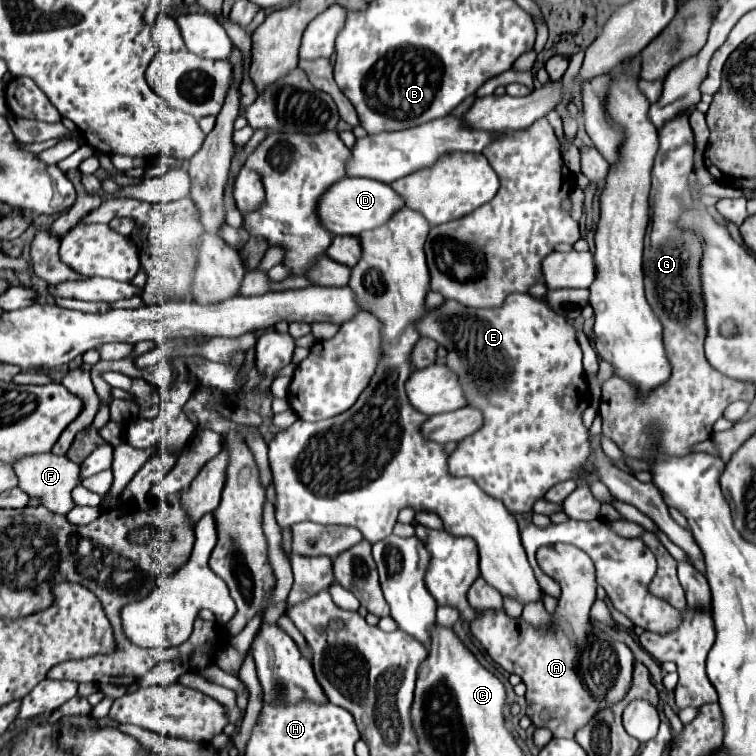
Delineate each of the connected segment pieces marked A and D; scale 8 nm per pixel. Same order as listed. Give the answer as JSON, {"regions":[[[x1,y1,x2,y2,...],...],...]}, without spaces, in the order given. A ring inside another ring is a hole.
{"regions":[[[557,543,540,547,536,559,543,572,556,579,561,587,557,608,551,614,551,622,549,622,551,628,535,628,523,618,507,616,505,610,477,610,479,616,469,626,471,626,471,634,483,644,483,648,494,662,510,674,517,672,525,682,527,716,531,718,531,722,537,728,541,726,549,728,553,732,553,738,573,738,575,732,581,728,581,724,587,724,587,720,595,712,603,710,609,702,621,700,627,694,627,688,631,686,633,656,627,644,607,636,603,630,593,626,589,618,589,608,595,600,595,588,597,588,593,564,589,556,575,546]],[[347,176,347,180,339,180,339,184,335,184,331,192,327,192,323,204,319,206,319,216,323,216,325,228,331,228,333,234,359,236,365,230,373,230,387,224,403,206,403,196,399,196,389,184,371,178]]]}

